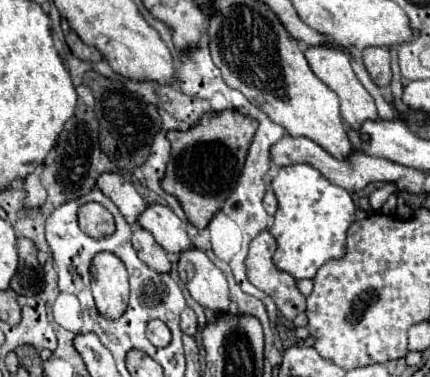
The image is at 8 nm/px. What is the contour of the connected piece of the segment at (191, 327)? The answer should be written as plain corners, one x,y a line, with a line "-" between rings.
183,309
181,313
181,331
187,335
195,335
197,333
197,315
193,309

